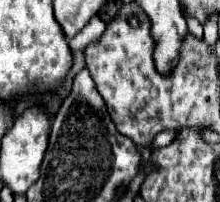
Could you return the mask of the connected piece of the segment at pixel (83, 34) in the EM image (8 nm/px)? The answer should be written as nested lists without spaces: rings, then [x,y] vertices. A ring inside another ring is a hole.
[[[92,17],[92,21],[68,43],[74,51],[82,51],[86,49],[86,45],[92,45],[92,41],[98,41],[98,37],[102,37],[104,31],[106,31],[106,21],[102,21],[100,17]]]

